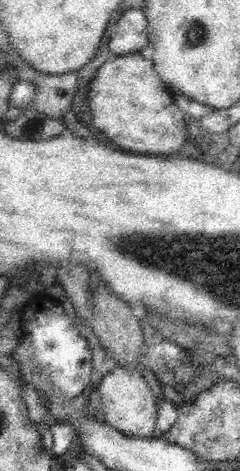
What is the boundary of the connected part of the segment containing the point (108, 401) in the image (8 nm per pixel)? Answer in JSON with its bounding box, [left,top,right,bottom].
[94,365,159,438]

